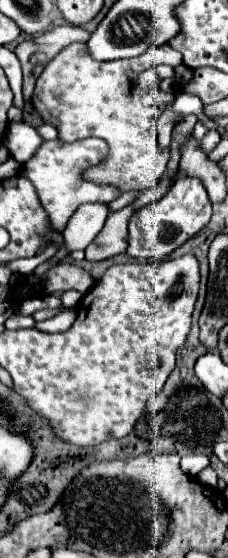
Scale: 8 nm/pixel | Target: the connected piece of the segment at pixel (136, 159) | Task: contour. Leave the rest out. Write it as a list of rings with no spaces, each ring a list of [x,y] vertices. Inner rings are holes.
[[[75,42],[59,52],[47,68],[41,72],[35,92],[31,98],[33,108],[43,116],[45,122],[59,130],[59,140],[75,142],[79,138],[97,136],[107,140],[109,158],[97,168],[85,170],[87,180],[95,184],[115,184],[123,192],[129,190],[149,190],[153,188],[165,172],[169,162],[169,148],[161,150],[157,146],[157,134],[153,128],[155,118],[139,118],[131,114],[129,90],[143,70],[155,68],[159,64],[181,64],[181,54],[169,44],[153,46],[139,58],[97,62],[91,60],[85,42]]]

